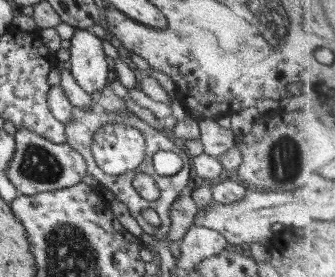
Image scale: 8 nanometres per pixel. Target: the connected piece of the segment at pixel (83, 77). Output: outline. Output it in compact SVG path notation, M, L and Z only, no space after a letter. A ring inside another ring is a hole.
M75 29L71 41L71 72L87 94L109 86L109 66L103 52L103 40L88 29Z

